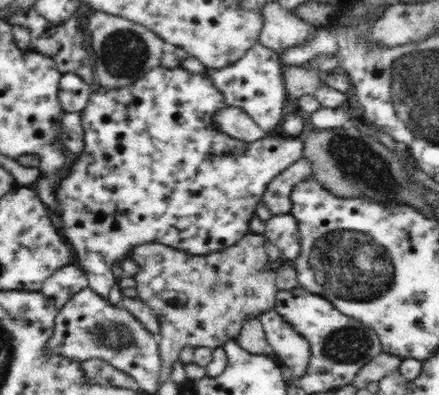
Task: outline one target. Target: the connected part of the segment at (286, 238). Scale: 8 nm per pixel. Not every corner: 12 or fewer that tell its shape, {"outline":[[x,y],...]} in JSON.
{"outline":[[272,215],[264,236],[292,263],[300,253],[296,219]]}

